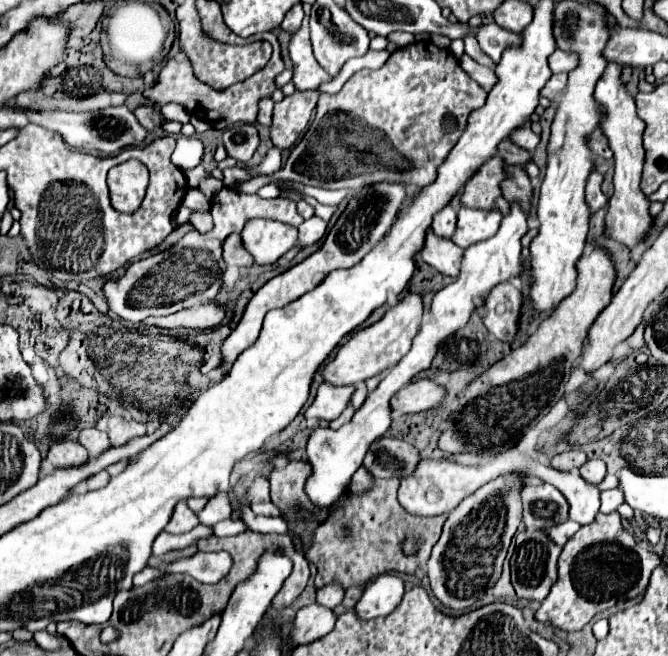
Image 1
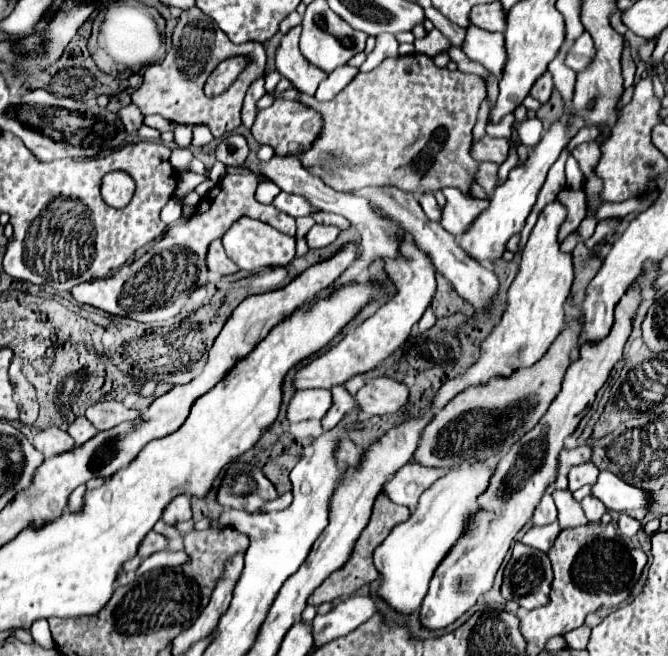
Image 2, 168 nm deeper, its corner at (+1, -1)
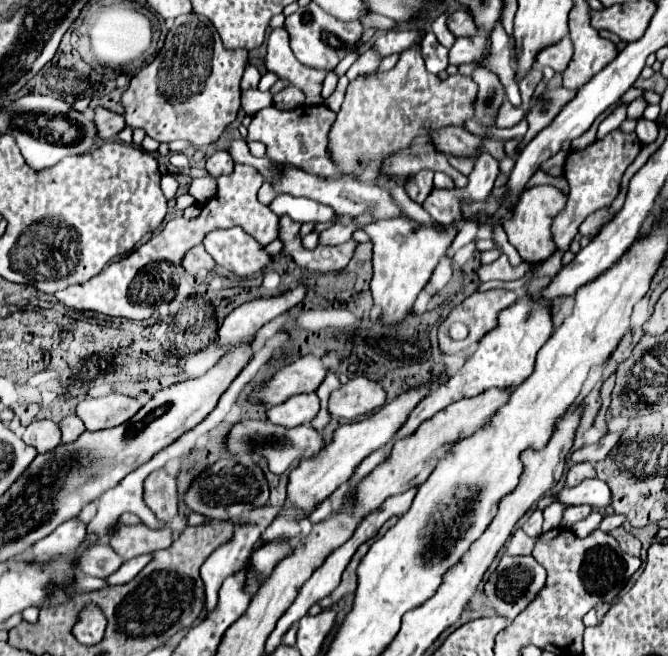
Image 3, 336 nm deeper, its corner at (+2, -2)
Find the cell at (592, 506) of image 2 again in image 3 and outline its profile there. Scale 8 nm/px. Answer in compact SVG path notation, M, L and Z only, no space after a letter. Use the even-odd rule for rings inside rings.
M590 505L568 507L568 509L564 511L564 517L562 517L562 523L560 523L560 527L566 527L566 529L570 529L574 523L578 523L578 521L586 519L590 513L592 513L592 507L590 507Z

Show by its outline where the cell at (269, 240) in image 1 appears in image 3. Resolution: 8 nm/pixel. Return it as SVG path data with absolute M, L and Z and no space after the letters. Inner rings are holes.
M216 229L204 237L206 251L214 261L238 277L250 277L272 265L266 245L258 245L244 229Z

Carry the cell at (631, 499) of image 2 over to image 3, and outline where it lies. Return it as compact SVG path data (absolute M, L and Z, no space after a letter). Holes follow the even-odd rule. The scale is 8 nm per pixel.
M586 479L576 487L564 487L558 491L558 501L566 505L594 505L596 509L608 509L612 505L610 487L600 479Z

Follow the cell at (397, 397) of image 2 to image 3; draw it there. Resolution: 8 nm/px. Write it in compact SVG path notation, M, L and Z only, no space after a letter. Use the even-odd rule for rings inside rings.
M358 375L330 395L328 411L336 419L340 417L356 419L360 415L380 409L384 403L386 403L384 387L374 379Z

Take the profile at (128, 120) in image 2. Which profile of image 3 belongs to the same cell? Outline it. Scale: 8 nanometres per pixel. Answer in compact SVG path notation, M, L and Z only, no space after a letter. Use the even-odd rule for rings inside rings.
M102 107L94 111L94 123L96 123L96 127L98 127L100 139L106 139L106 141L112 139L112 137L116 137L116 135L126 127L124 115L112 113L112 111L102 109Z

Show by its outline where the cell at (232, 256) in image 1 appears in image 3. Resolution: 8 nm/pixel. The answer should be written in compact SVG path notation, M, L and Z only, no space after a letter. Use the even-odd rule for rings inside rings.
M198 245L198 247L190 249L190 251L186 253L182 265L184 265L184 269L186 269L190 275L194 275L194 277L198 277L198 275L204 277L204 275L208 275L208 273L216 267L216 265L214 265L214 259L206 253L204 245Z

